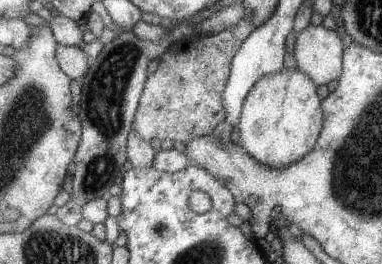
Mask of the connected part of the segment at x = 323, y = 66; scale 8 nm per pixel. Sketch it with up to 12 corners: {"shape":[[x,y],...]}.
{"shape":[[309,23],[298,32],[296,69],[316,87],[340,76],[341,34]]}

